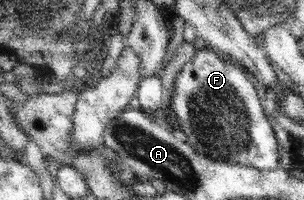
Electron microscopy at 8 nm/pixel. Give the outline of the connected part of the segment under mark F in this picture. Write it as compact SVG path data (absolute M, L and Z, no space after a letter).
M206 47L196 50L191 61L187 62L181 71L176 75L174 88L172 90L172 108L175 110L179 134L195 147L201 155L225 161L232 165L243 167L255 167L259 171L271 171L277 169L277 159L280 159L282 152L280 144L277 143L275 132L267 115L261 107L261 97L257 97L253 87L251 76L237 62L218 54L213 49Z

